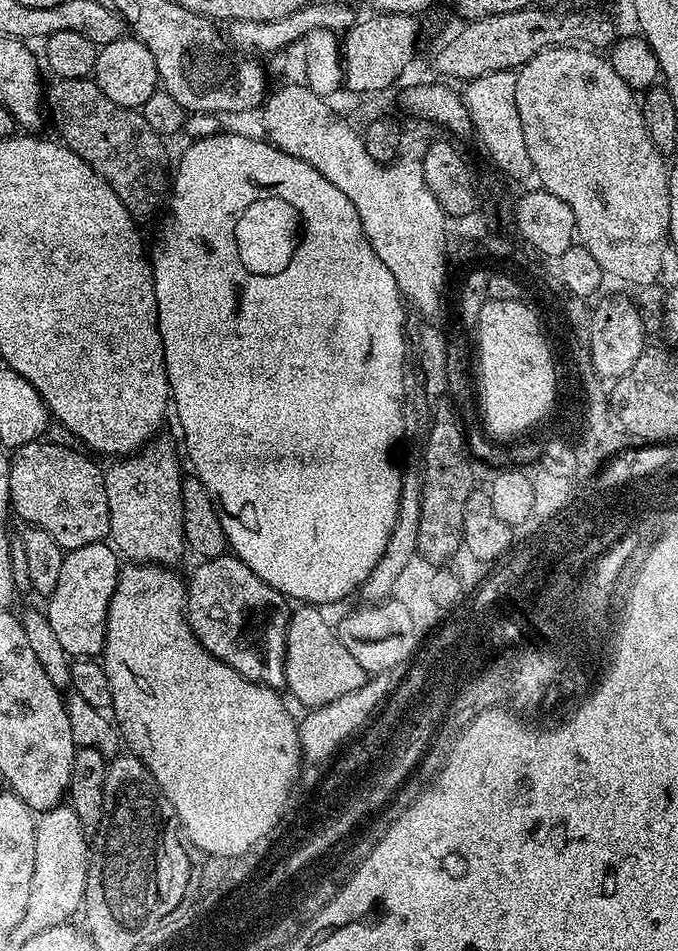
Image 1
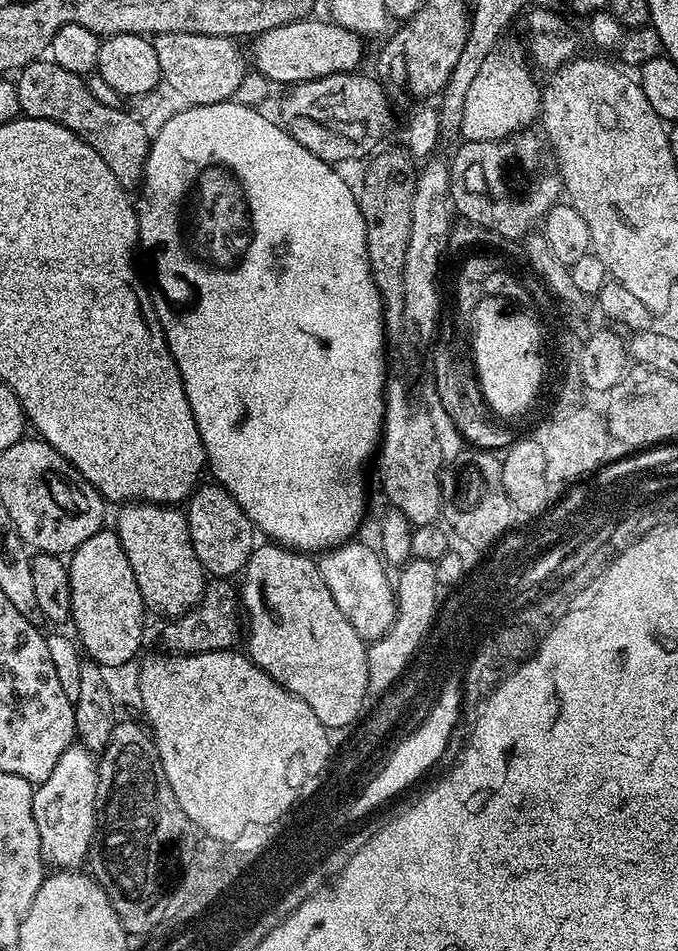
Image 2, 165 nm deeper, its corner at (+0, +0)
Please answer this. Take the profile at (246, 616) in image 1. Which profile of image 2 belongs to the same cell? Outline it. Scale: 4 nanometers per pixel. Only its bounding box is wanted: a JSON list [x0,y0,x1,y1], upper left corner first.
[160,578,242,656]

